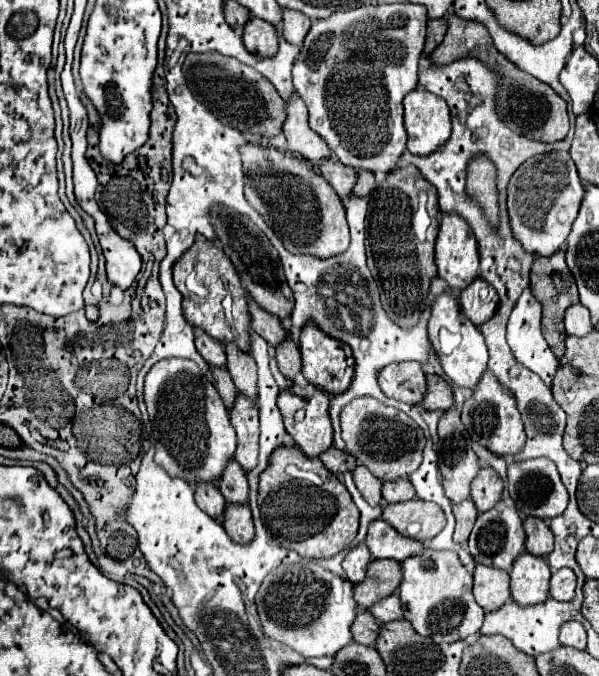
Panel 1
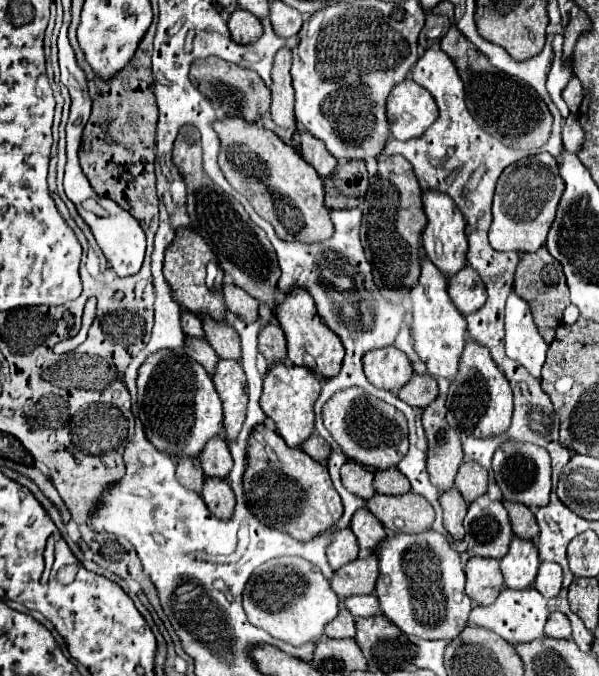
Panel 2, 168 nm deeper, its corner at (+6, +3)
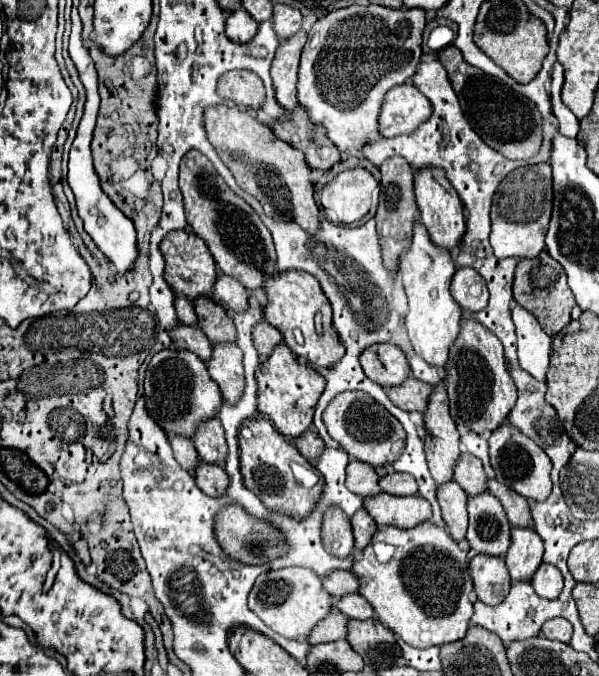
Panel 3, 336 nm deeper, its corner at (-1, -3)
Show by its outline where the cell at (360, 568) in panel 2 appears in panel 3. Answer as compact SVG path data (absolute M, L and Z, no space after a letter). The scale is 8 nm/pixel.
M334 570L330 572L324 580L322 586L326 592L332 594L334 600L342 598L342 594L350 594L350 592L358 592L358 580L352 572L346 570Z

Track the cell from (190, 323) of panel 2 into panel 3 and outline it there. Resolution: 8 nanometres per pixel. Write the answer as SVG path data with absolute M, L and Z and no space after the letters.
M174 296L174 308L176 308L178 320L182 324L196 324L198 322L194 306L192 306L192 302L186 296Z

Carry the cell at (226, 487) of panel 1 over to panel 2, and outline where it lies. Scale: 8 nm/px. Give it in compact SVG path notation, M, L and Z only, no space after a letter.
M213 438L211 442L207 442L199 460L201 460L203 472L207 478L215 476L215 478L225 480L233 468L233 458L231 458L231 452L223 438Z

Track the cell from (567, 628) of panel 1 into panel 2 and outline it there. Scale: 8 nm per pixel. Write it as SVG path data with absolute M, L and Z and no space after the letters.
M553 612L547 620L547 626L545 626L545 634L549 638L571 638L571 622L567 620L565 614L561 612Z

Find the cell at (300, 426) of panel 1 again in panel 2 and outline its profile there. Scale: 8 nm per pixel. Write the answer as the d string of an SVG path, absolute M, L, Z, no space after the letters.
M283 362L275 364L265 380L263 380L263 394L261 394L261 408L263 412L275 422L277 432L281 438L287 442L287 446L297 448L307 440L307 436L313 436L315 430L315 412L313 404L319 398L321 392L321 382L315 374L311 374L309 368L303 366L285 366Z

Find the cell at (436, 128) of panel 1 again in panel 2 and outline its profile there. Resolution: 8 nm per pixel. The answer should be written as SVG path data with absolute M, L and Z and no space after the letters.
M411 78L397 84L387 98L387 118L397 140L419 138L437 118L433 96Z

